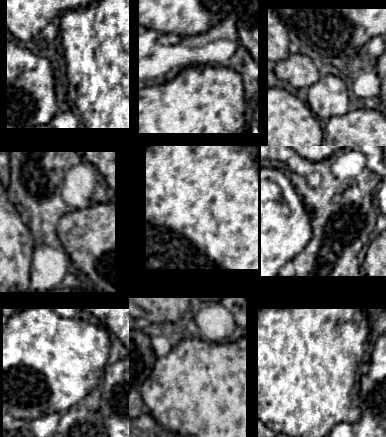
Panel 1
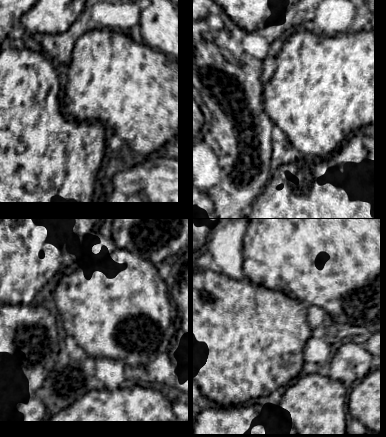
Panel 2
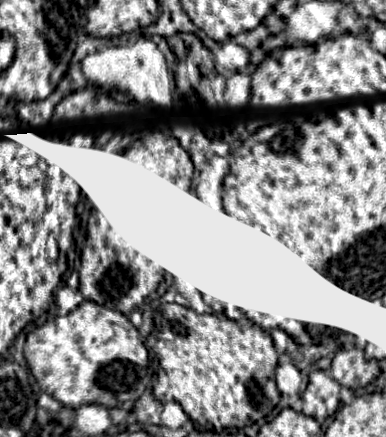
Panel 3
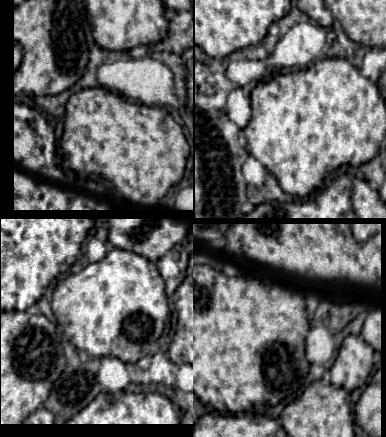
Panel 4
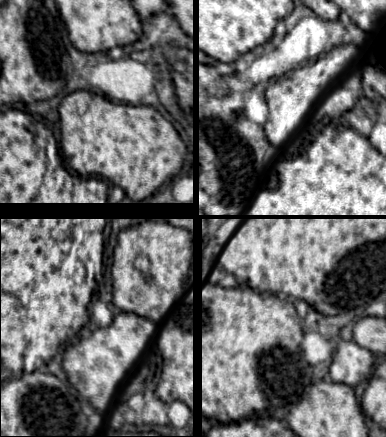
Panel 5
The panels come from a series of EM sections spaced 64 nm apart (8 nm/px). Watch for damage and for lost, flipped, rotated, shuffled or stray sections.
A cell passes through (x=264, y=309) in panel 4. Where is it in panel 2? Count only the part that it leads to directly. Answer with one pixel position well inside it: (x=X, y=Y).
(x=239, y=342)

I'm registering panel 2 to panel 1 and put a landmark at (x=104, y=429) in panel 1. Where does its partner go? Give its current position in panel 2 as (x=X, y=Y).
(x=48, y=373)

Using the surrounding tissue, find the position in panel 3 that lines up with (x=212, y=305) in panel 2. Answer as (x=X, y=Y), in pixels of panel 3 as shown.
(x=184, y=333)

